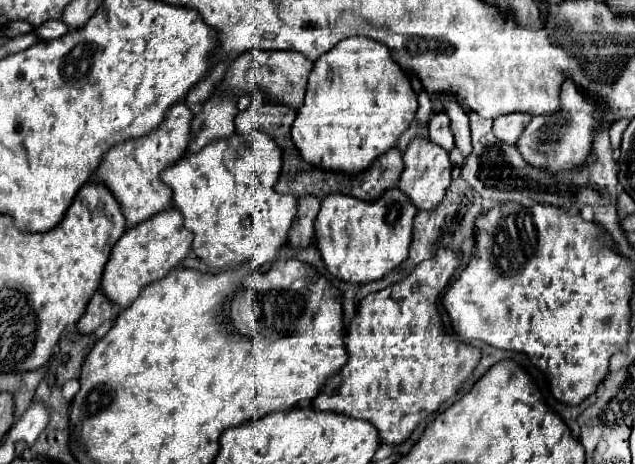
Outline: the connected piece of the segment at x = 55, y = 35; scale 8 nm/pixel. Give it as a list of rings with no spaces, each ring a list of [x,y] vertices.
[[[53,19],[53,21],[47,21],[47,25],[37,27],[35,31],[37,31],[37,35],[41,39],[59,39],[59,37],[63,37],[69,31],[69,27],[63,25],[61,19]]]

